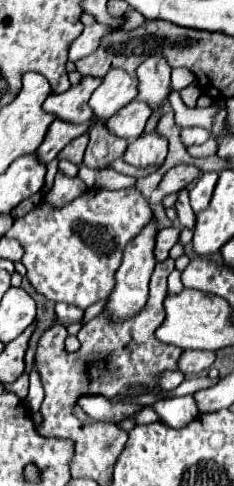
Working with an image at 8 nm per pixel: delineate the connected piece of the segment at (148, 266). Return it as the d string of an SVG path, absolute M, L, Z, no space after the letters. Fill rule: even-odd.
M155 217L143 227L143 231L139 233L139 237L131 239L131 245L127 245L127 249L123 251L123 261L121 267L117 269L117 285L113 289L113 293L109 295L109 303L107 303L107 313L111 313L113 319L123 319L123 317L133 317L135 313L139 313L147 301L147 293L149 293L149 277L153 273L155 267L155 255L153 255L153 247L155 247L155 235L157 235L157 221Z

